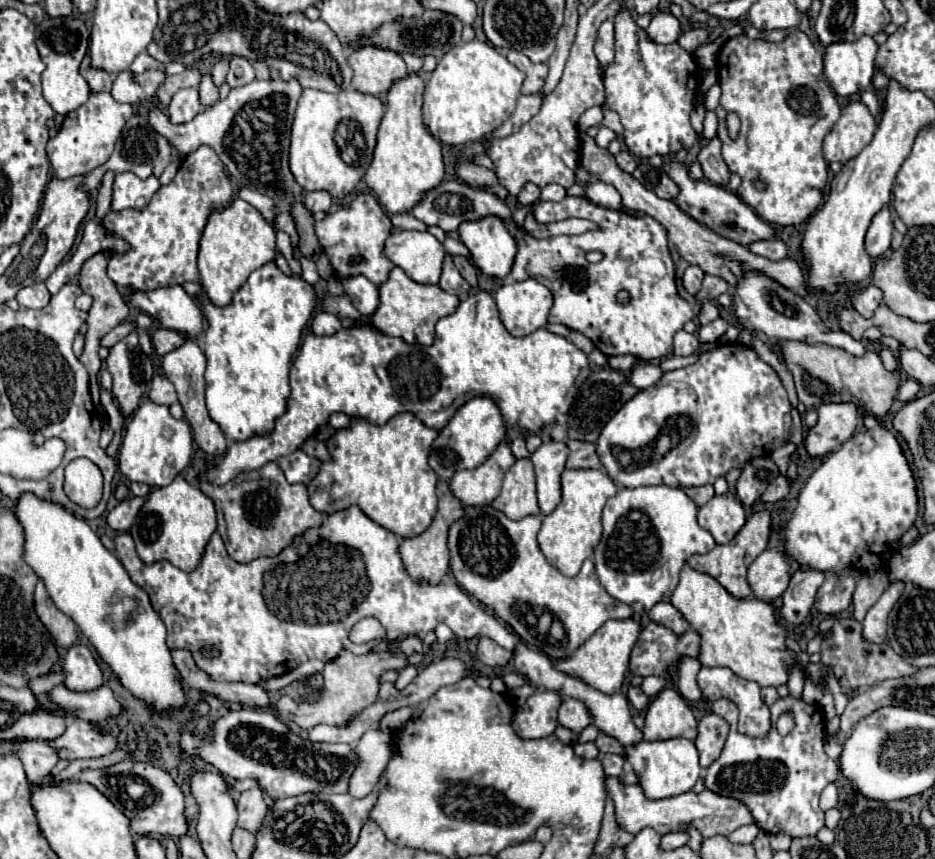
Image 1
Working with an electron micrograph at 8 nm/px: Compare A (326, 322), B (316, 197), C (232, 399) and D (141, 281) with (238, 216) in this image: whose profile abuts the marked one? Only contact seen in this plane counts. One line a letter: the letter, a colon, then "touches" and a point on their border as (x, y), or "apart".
A: apart
B: apart
C: touches (236, 288)
D: touches (201, 235)

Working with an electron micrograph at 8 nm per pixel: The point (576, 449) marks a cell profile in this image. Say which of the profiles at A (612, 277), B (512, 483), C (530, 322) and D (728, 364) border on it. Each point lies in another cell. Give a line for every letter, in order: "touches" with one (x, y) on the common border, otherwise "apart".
A: apart
B: apart
C: apart
D: touches (599, 457)

